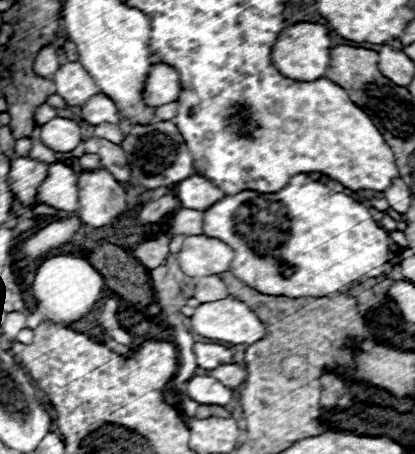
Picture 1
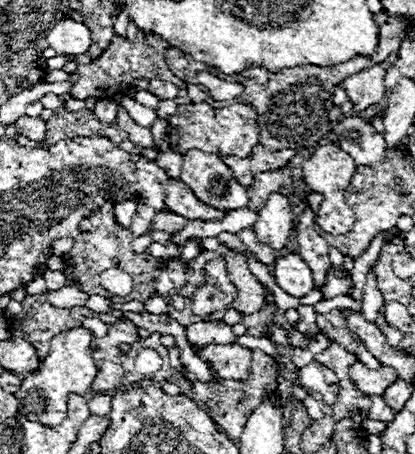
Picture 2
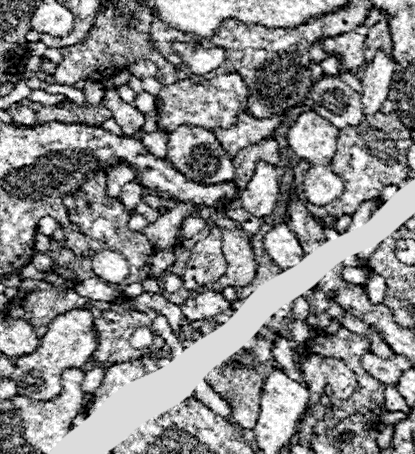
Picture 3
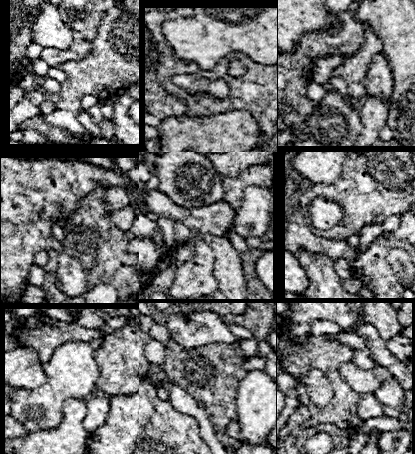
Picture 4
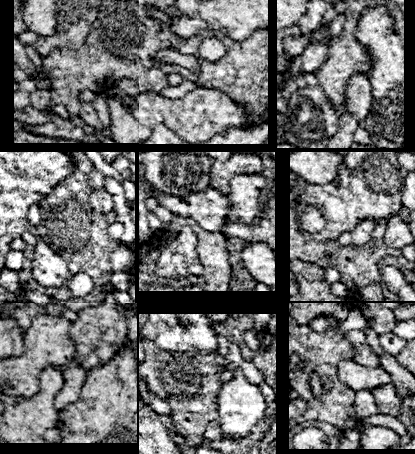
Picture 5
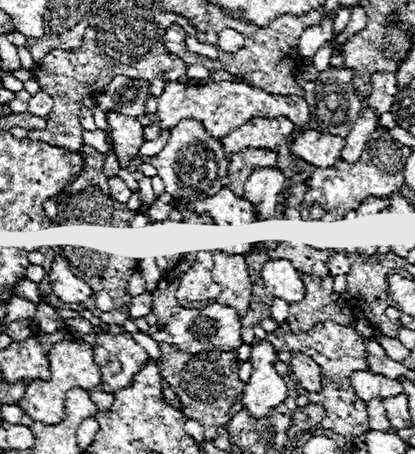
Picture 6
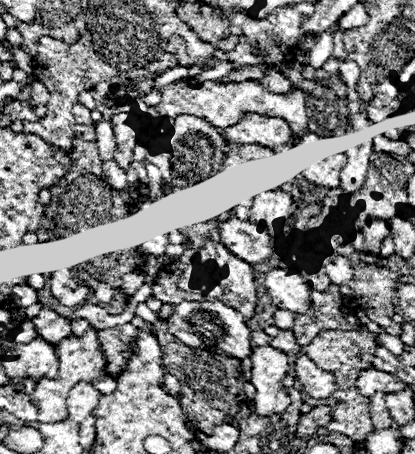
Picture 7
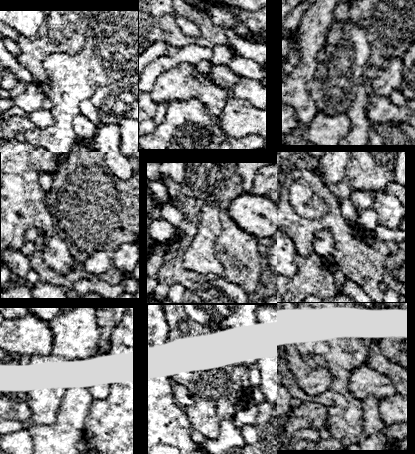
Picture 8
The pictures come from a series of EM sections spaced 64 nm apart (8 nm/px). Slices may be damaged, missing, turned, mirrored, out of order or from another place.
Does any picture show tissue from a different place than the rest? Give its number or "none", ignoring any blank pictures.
1

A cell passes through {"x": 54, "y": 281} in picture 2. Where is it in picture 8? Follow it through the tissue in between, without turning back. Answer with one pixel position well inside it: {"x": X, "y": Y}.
{"x": 20, "y": 265}

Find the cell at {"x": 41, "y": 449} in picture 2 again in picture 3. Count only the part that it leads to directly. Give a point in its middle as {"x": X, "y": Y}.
{"x": 31, "y": 440}

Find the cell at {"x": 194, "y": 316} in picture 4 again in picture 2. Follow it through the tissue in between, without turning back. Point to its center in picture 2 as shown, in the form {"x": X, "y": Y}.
{"x": 215, "y": 333}

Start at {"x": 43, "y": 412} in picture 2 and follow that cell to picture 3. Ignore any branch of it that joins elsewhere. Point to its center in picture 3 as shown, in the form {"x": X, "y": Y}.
{"x": 69, "y": 343}

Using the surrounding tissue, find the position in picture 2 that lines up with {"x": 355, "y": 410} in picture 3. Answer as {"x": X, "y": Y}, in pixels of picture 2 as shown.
{"x": 343, "y": 417}

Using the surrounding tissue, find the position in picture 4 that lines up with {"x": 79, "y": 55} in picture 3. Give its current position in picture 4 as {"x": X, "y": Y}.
{"x": 82, "y": 74}

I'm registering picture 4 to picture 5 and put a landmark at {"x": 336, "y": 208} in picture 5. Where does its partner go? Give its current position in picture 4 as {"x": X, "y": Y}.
{"x": 347, "y": 203}

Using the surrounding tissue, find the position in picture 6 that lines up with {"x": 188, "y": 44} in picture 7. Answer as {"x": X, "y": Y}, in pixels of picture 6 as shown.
{"x": 189, "y": 34}

